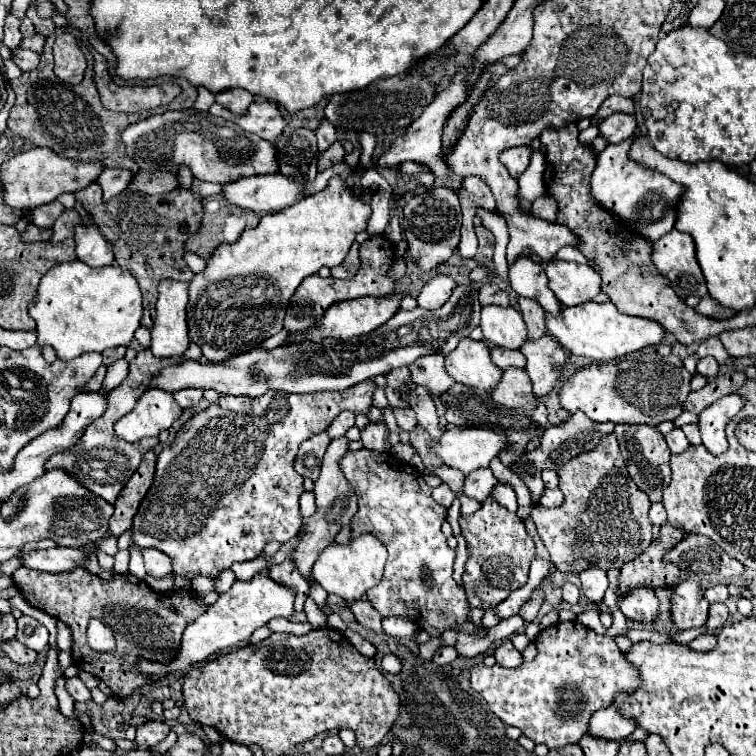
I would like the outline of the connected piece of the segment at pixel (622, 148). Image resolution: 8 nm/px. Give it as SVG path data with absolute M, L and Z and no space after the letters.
M631 139L619 145L607 145L605 151L597 155L597 165L591 175L591 197L595 205L613 213L621 223L625 223L629 231L635 231L645 239L657 241L675 225L675 209L683 187L659 171L641 167L635 161L631 163L631 159L627 157L629 147Z

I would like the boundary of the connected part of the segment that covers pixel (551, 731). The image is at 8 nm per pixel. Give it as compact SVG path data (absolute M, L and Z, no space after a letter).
M577 621L557 623L543 629L535 639L535 647L535 659L515 669L505 669L497 663L493 667L487 667L485 663L473 665L469 681L471 689L475 689L489 703L491 711L505 725L519 727L525 733L525 737L529 737L535 743L545 743L549 749L579 743L579 739L587 733L587 723L595 711L609 707L615 701L617 693L633 693L635 689L639 689L639 671L631 661L625 659L615 639L609 635L597 635L593 629Z

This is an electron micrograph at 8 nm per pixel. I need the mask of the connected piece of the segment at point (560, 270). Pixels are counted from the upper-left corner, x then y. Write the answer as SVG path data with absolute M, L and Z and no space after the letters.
M551 261L547 263L545 273L549 279L549 289L563 305L581 305L601 293L601 275L589 265Z

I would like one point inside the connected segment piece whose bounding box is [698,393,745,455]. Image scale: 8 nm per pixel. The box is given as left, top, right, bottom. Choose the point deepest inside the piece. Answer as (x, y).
(714, 418)

